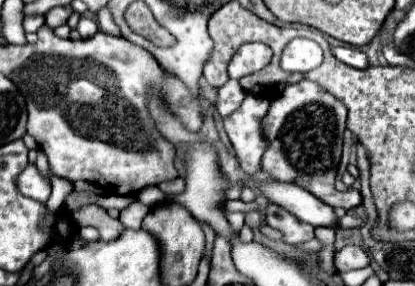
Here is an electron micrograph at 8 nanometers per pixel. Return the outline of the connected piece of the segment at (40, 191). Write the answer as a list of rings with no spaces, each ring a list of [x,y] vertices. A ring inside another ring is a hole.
[[[28,164],[24,172],[20,172],[16,184],[18,184],[20,194],[34,198],[38,202],[46,202],[50,196],[50,180],[40,174],[36,164]]]

